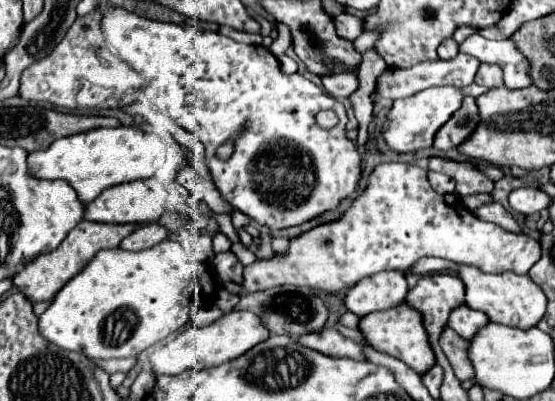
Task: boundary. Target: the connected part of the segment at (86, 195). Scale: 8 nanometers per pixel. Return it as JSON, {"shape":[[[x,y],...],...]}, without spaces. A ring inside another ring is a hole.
{"shape":[[[134,127],[94,129],[88,133],[56,139],[48,149],[30,153],[28,173],[36,179],[68,181],[78,193],[78,199],[86,205],[94,201],[108,187],[150,179],[154,171],[162,165],[164,157],[166,157],[166,147],[154,133],[142,133],[140,129]]]}

